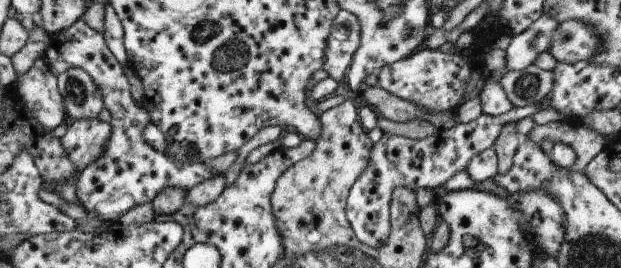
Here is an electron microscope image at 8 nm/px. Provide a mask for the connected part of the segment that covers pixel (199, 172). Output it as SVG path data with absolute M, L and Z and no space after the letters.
M79 19L69 28L50 35L50 40L42 59L51 73L58 75L70 67L85 70L97 86L103 106L110 114L111 134L103 152L89 162L75 180L75 196L89 217L95 216L114 225L122 214L134 206L151 202L163 188L171 186L188 191L192 186L218 175L206 163L171 160L143 140L143 128L150 122L147 111L131 98L124 69L109 52L102 34L91 30Z

